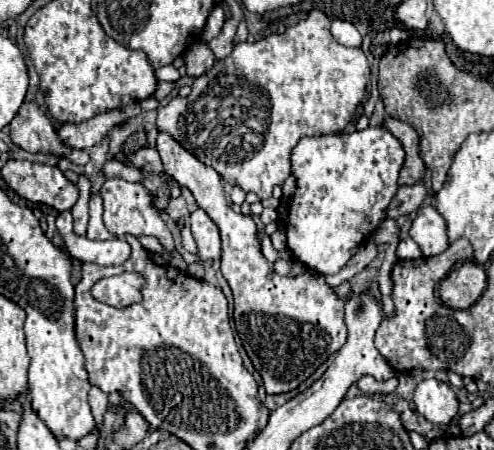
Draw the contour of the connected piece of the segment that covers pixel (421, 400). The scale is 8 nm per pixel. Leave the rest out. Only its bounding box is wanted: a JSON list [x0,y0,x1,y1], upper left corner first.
[413,379,459,425]

